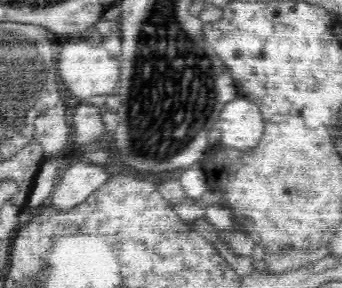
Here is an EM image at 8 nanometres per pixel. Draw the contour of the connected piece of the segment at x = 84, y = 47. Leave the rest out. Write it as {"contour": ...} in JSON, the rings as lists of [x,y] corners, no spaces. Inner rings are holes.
{"contour":[[[80,38],[78,42],[68,42],[62,46],[60,56],[57,57],[57,70],[60,71],[61,81],[70,90],[70,96],[76,96],[82,100],[116,92],[116,86],[118,86],[118,80],[122,74],[119,57],[112,57],[102,45],[92,46],[84,38]]]}

